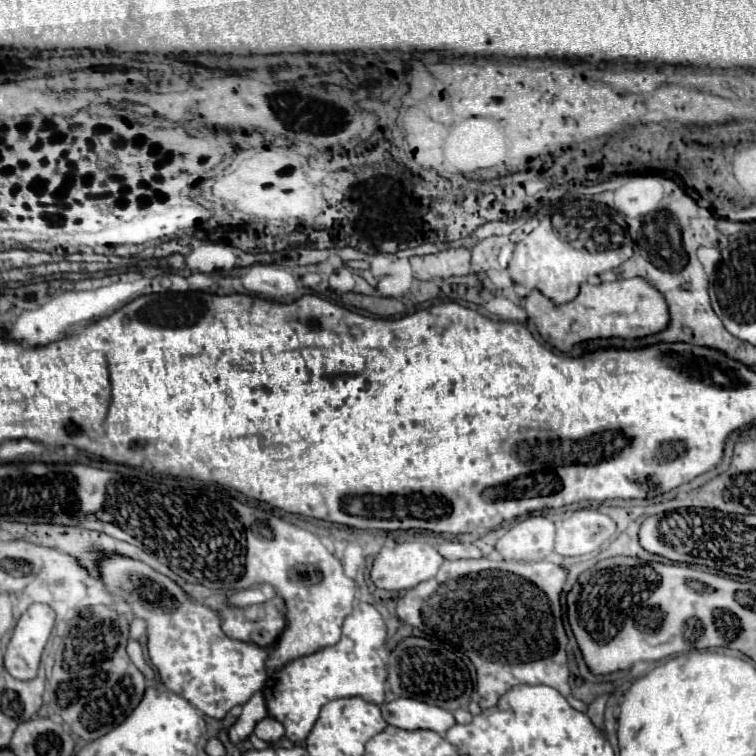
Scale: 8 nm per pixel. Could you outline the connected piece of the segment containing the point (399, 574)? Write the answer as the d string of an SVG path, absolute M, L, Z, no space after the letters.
M417 541L397 543L395 547L383 547L379 551L371 567L371 581L375 583L375 587L385 589L385 591L405 591L423 581L433 579L441 563L443 563L443 557L429 543L417 543Z

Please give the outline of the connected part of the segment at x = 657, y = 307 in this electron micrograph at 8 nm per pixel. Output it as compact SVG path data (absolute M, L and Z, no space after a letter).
M641 277L601 285L581 285L581 293L565 305L555 305L539 291L531 291L525 297L525 311L529 321L535 323L543 341L561 351L569 351L575 343L587 339L609 339L609 337L631 339L663 331L663 327L667 327L667 315L669 315L665 299Z

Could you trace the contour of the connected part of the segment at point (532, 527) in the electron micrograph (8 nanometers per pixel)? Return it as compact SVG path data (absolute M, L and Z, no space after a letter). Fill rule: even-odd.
M541 515L515 523L495 545L505 561L541 561L553 553L555 525Z

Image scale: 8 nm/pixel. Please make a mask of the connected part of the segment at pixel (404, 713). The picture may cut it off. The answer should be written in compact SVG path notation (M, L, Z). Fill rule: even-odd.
M395 699L381 707L381 715L389 725L401 729L431 729L437 733L449 731L457 721L453 713L431 707L427 703L419 703L417 699Z

